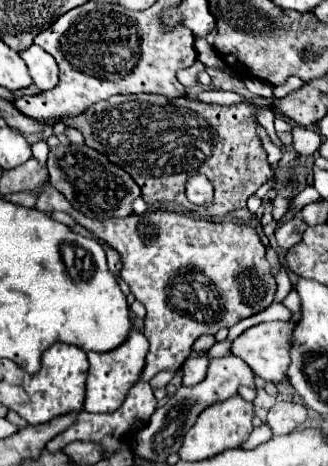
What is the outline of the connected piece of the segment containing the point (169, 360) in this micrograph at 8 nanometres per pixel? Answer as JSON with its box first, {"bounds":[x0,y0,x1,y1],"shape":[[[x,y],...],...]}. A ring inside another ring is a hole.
{"bounds":[37,188,277,382],"shape":[[[49,188],[47,192],[41,192],[37,198],[37,208],[45,212],[61,210],[71,214],[83,228],[93,232],[95,238],[105,240],[109,246],[113,246],[123,260],[121,278],[129,284],[131,294],[137,302],[141,302],[147,310],[145,316],[145,330],[143,334],[149,340],[149,352],[145,360],[145,368],[141,372],[141,382],[149,382],[155,374],[163,370],[177,372],[183,362],[191,354],[193,342],[201,334],[215,334],[219,328],[227,326],[231,328],[241,318],[253,316],[261,310],[265,310],[275,296],[277,284],[273,276],[269,274],[269,264],[265,260],[265,246],[261,244],[255,230],[243,222],[211,222],[205,218],[191,218],[191,216],[179,216],[165,210],[151,210],[141,216],[131,214],[127,218],[111,218],[111,220],[91,220],[89,216],[83,216],[83,212],[71,208],[71,204],[65,200],[61,192],[55,188]],[[199,272],[209,280],[209,284],[215,290],[199,290]]]}

